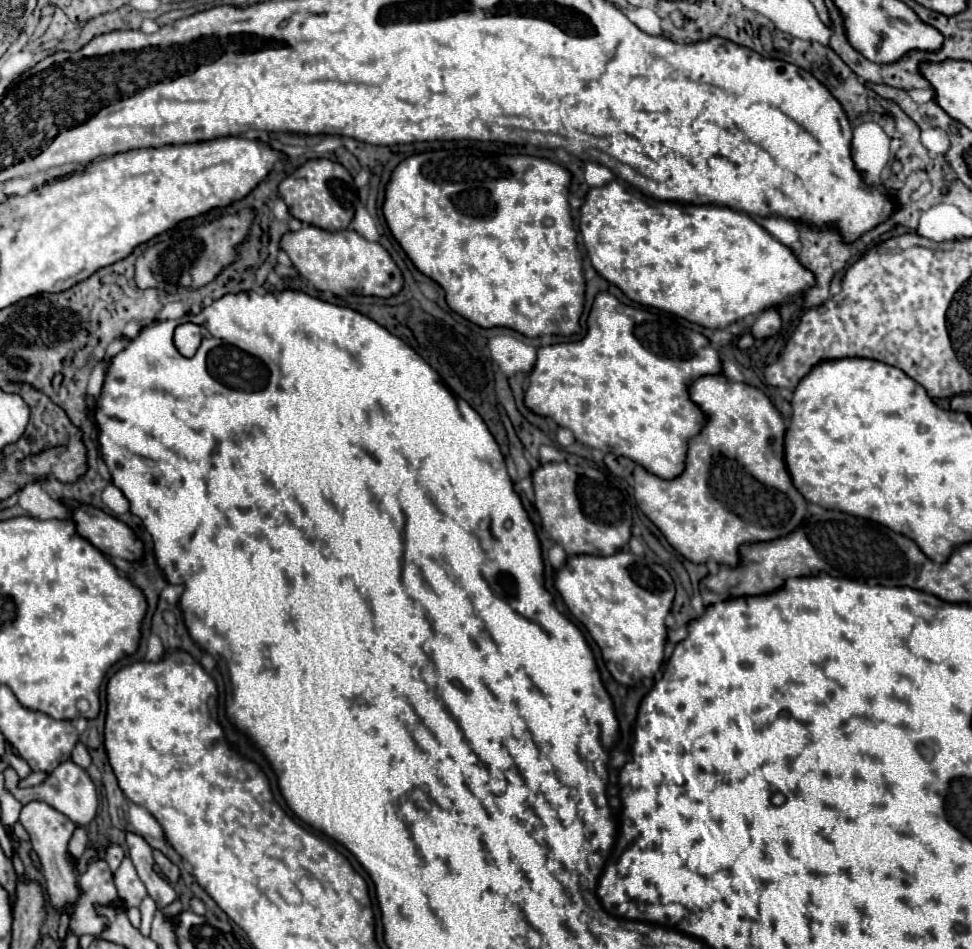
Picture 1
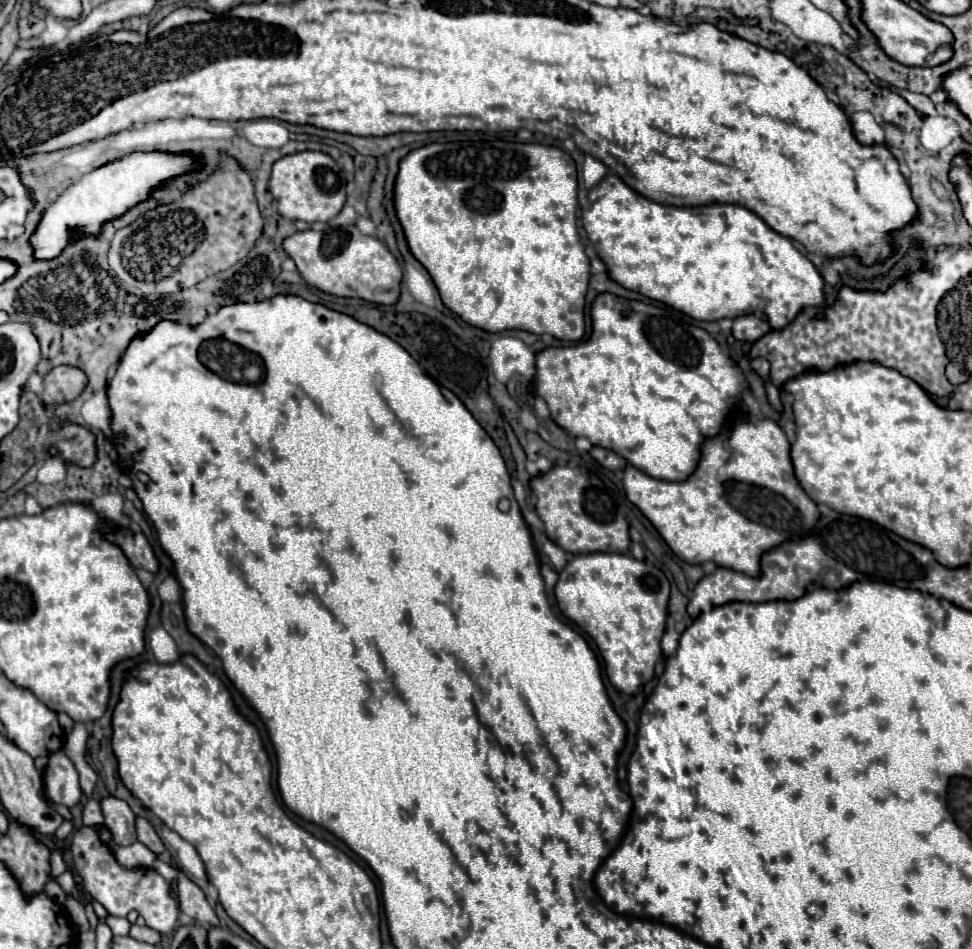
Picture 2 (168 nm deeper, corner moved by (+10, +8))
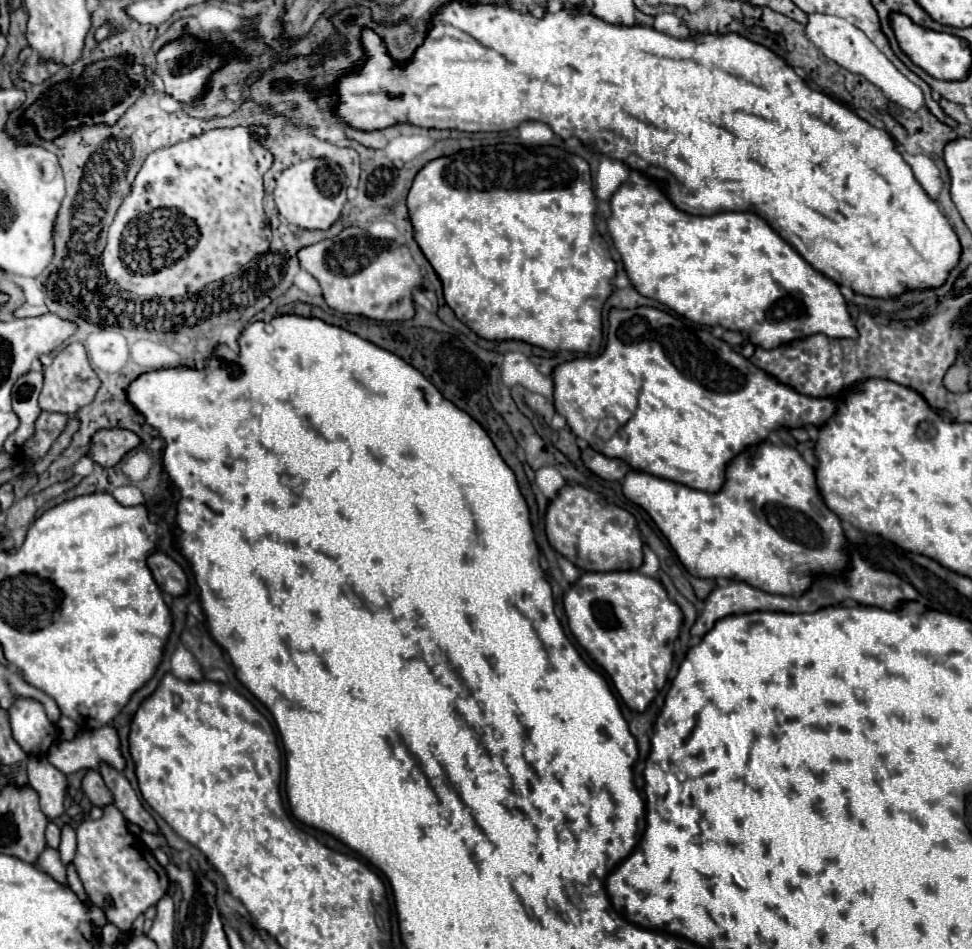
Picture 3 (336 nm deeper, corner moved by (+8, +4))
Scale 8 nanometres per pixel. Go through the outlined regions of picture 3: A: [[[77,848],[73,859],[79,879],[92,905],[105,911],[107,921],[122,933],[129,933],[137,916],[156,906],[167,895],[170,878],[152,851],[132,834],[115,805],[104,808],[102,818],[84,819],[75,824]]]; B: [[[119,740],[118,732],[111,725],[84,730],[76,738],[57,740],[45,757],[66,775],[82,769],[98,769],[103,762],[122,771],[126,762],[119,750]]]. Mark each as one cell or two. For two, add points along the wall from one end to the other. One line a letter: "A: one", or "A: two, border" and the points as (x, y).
A: one
B: one

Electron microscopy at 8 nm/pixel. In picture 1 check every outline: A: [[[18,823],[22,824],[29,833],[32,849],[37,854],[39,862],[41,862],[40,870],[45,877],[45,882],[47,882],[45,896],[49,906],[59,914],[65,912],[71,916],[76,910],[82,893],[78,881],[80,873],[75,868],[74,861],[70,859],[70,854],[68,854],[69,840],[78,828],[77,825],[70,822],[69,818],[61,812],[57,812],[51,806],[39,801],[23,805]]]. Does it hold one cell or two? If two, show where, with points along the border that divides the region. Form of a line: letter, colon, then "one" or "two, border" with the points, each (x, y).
A: one

